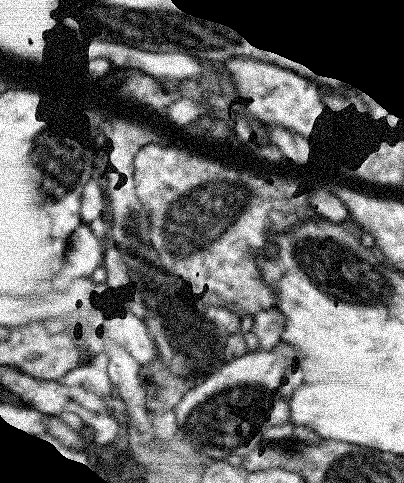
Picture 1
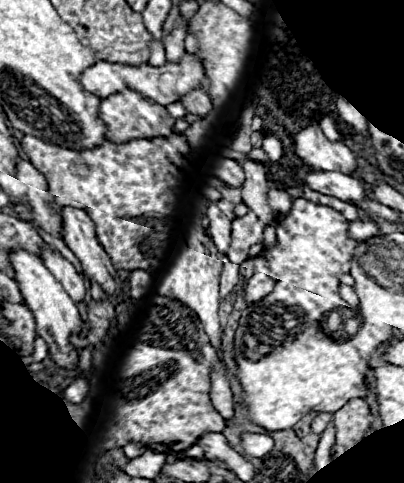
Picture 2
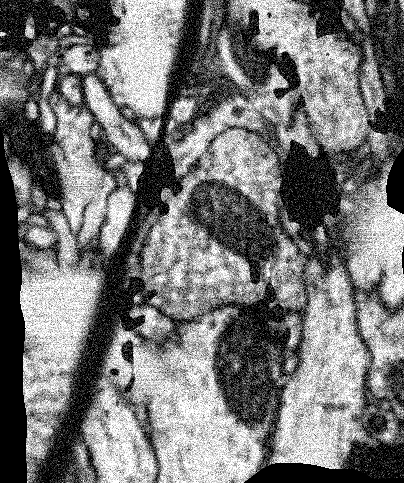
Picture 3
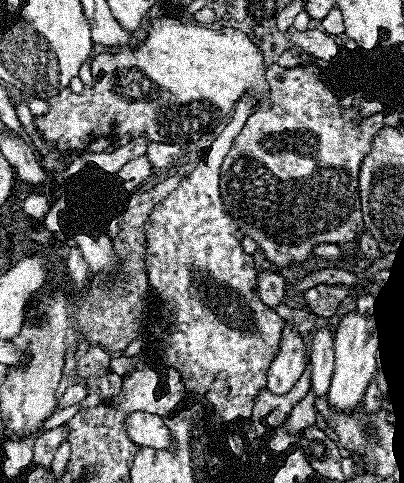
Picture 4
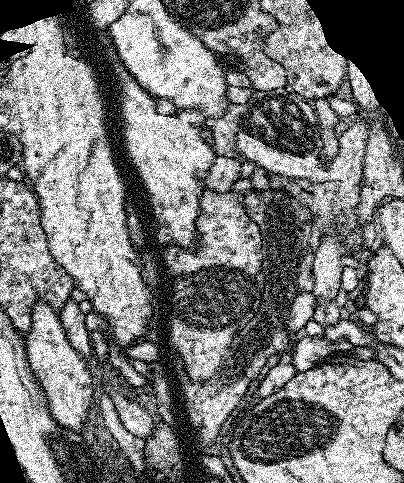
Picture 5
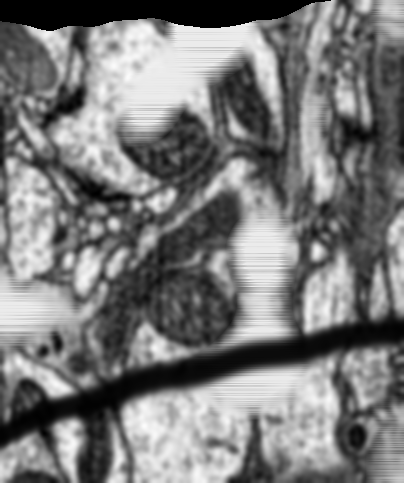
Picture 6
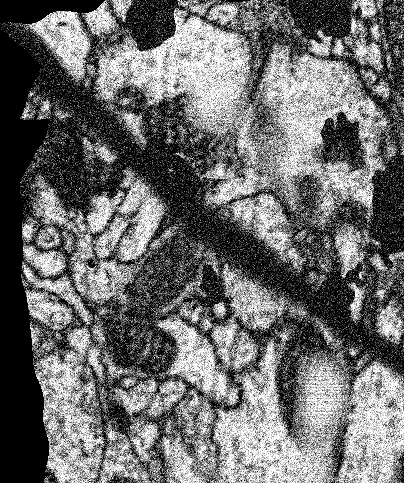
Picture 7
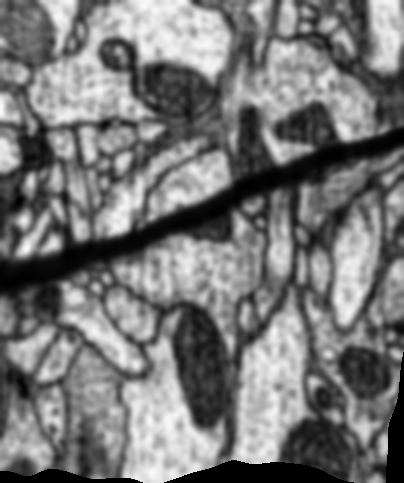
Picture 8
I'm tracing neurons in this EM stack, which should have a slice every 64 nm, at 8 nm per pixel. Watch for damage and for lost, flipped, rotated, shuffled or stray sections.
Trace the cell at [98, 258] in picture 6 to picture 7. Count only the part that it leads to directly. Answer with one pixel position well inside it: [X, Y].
[148, 220]

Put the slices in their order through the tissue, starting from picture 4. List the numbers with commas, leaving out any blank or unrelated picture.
4, 2, 8, 7, 3, 1, 5, 6

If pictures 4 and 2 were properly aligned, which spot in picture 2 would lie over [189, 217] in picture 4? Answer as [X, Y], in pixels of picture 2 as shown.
[191, 261]

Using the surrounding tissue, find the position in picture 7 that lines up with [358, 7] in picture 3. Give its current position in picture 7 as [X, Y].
[377, 61]

